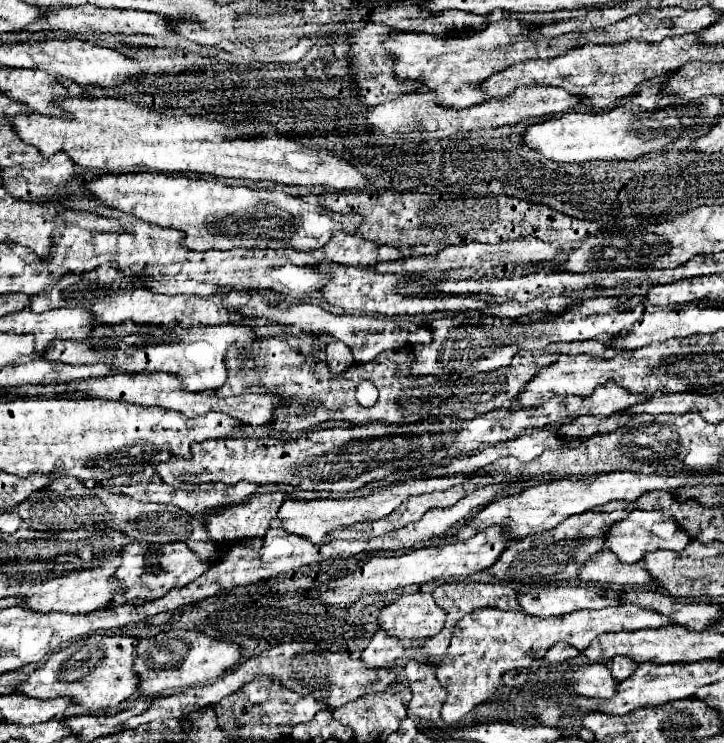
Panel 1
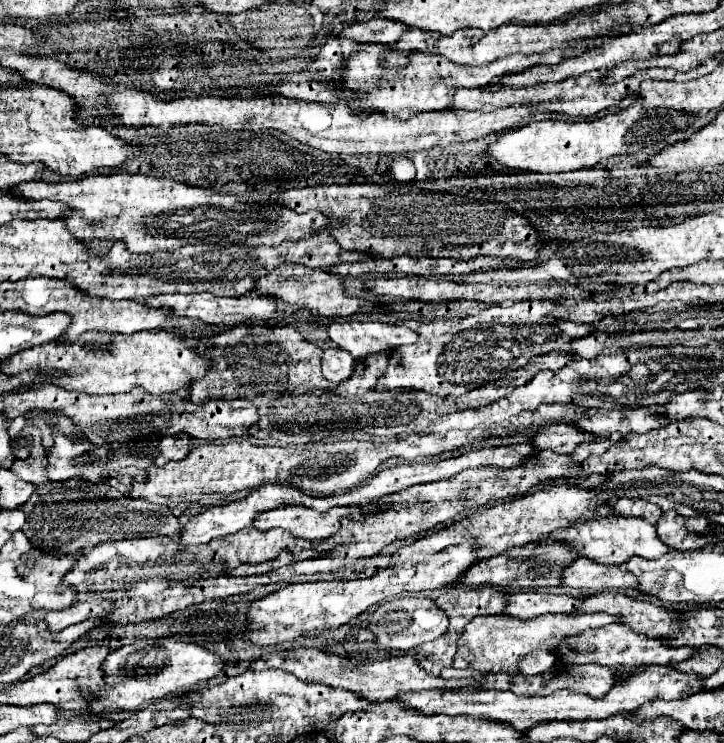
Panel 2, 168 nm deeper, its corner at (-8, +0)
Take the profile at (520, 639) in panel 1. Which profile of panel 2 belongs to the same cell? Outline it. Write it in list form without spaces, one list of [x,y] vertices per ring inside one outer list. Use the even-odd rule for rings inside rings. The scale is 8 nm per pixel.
[[[488,615],[472,619],[464,633],[458,639],[458,651],[454,655],[454,667],[456,669],[474,669],[482,673],[518,673],[518,661],[536,651],[546,649],[552,651],[554,645],[562,643],[562,639],[570,635],[578,635],[580,631],[588,627],[602,627],[608,623],[616,623],[618,619],[610,615],[542,615],[538,619],[520,621],[520,619],[506,619],[506,615]]]

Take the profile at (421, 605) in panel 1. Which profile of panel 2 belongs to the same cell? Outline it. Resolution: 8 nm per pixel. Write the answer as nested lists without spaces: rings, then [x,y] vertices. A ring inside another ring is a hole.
[[[402,597],[392,599],[386,603],[380,603],[376,611],[370,615],[368,629],[374,635],[374,641],[382,649],[396,649],[396,651],[408,651],[414,649],[426,641],[438,639],[448,629],[448,617],[444,611],[434,607],[434,601],[420,599],[420,597]]]

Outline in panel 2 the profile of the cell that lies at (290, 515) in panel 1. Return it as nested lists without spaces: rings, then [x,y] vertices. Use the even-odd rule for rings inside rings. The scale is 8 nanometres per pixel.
[[[286,505],[272,511],[258,513],[252,521],[252,525],[260,531],[268,531],[272,527],[280,527],[284,531],[290,531],[296,537],[318,541],[328,539],[340,529],[340,519],[362,519],[362,511],[358,507],[334,507],[326,513],[318,513],[314,509],[306,509],[300,505]]]

